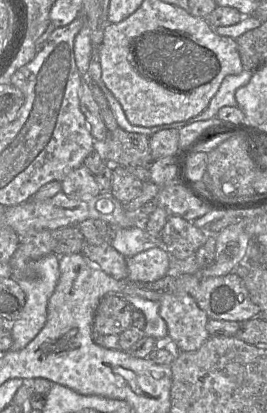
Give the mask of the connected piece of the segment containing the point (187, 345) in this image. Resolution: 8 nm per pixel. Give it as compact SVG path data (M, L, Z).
M164 293L159 303L159 314L166 322L168 328L169 346L171 346L175 352L196 351L210 338L207 331L209 318L190 295Z

